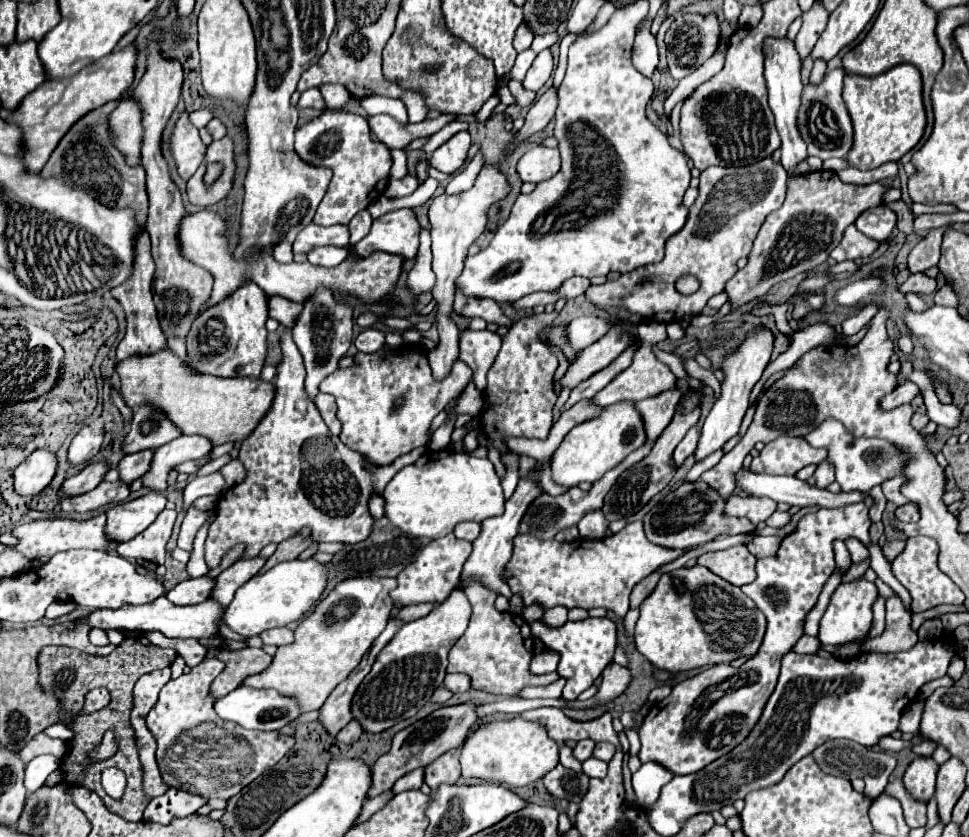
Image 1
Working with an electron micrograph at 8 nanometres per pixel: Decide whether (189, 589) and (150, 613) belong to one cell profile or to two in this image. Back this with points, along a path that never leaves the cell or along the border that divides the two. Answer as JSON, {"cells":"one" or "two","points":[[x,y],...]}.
{"cells":"two","points":[[165,595],[165,597],[176,606],[193,606],[194,604],[201,604],[202,602],[205,602],[209,599]]}

